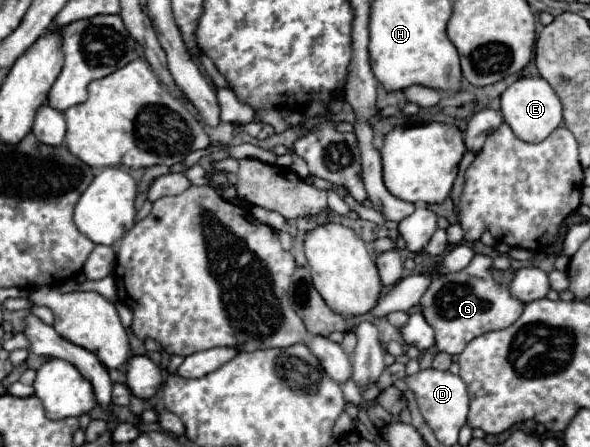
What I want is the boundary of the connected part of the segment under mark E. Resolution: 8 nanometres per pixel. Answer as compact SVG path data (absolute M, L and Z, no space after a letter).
M523 77L509 85L501 95L501 113L513 133L527 143L539 143L547 139L563 123L563 107L557 93L541 77Z

